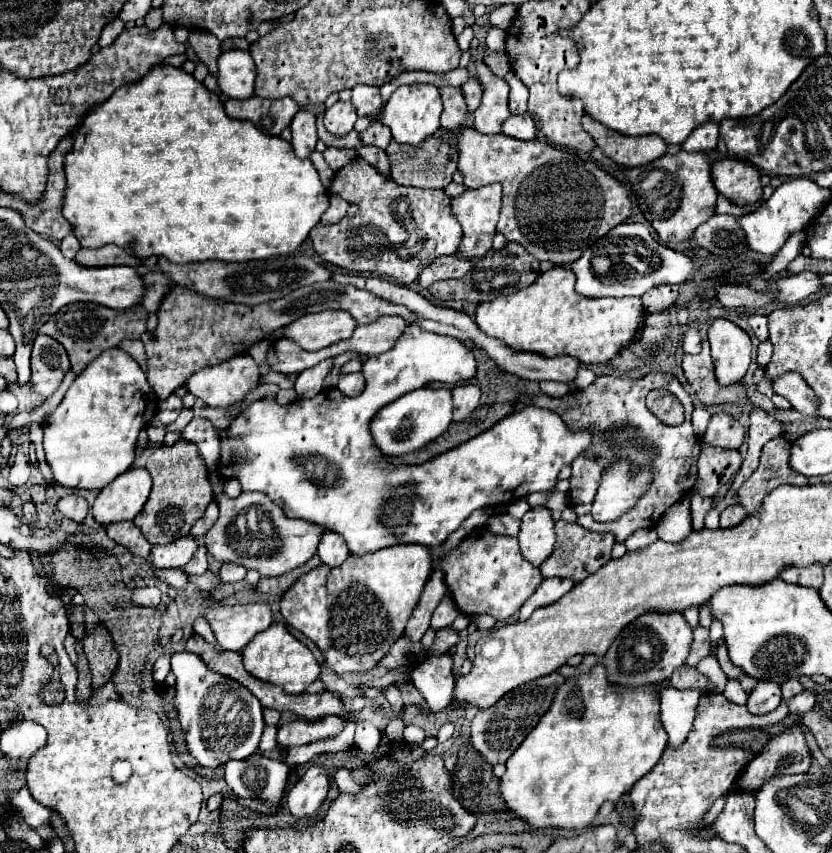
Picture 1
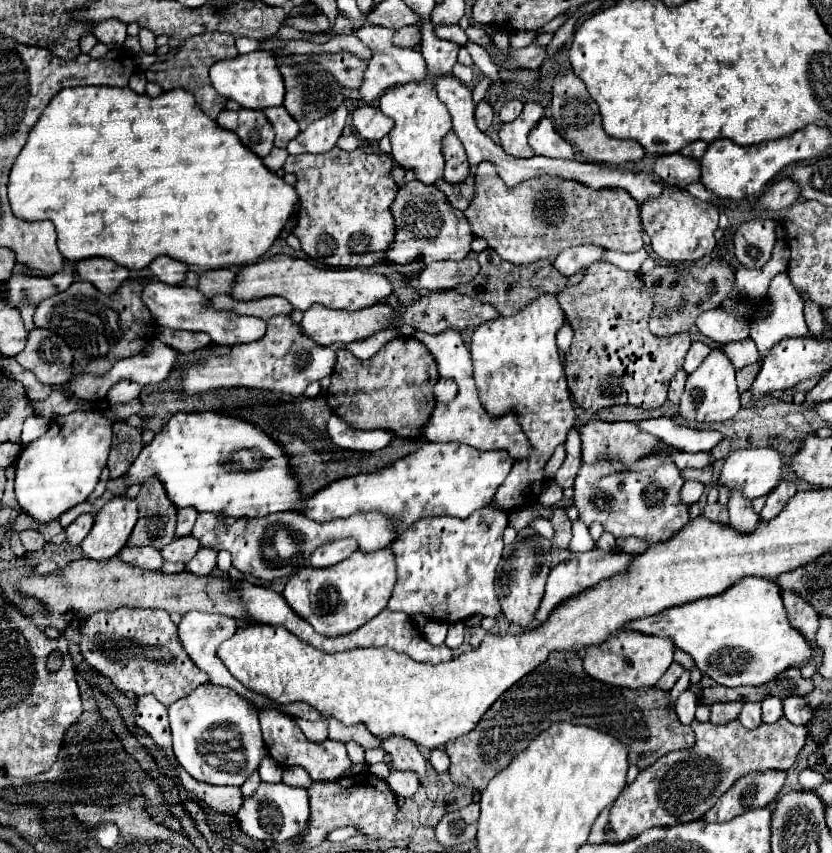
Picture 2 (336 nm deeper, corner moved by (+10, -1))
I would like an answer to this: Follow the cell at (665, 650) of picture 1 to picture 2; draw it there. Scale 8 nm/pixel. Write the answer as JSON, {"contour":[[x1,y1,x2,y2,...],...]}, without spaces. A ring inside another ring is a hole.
{"contour":[[621,630,613,634,609,640,605,640,601,646,591,646,589,650,585,650,583,658,583,670,605,684,633,690,655,686,655,682,667,672,667,668,673,662,673,644,669,642,669,638,657,638,647,634,643,636,631,630]]}

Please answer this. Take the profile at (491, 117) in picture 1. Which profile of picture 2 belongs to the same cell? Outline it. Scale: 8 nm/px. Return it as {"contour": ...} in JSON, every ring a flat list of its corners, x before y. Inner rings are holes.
{"contour":[[527,102,517,120,499,126,499,140,505,154,515,158,529,158,535,152,529,148,527,136,543,118,543,106,539,102]]}

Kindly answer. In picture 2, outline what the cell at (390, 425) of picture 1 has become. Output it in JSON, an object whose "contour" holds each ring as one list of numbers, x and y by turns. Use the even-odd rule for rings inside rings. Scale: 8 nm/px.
{"contour":[[331,414,327,422,327,434,337,448,353,452,375,452,389,444,391,436,387,430,355,430,347,426,339,416]]}

